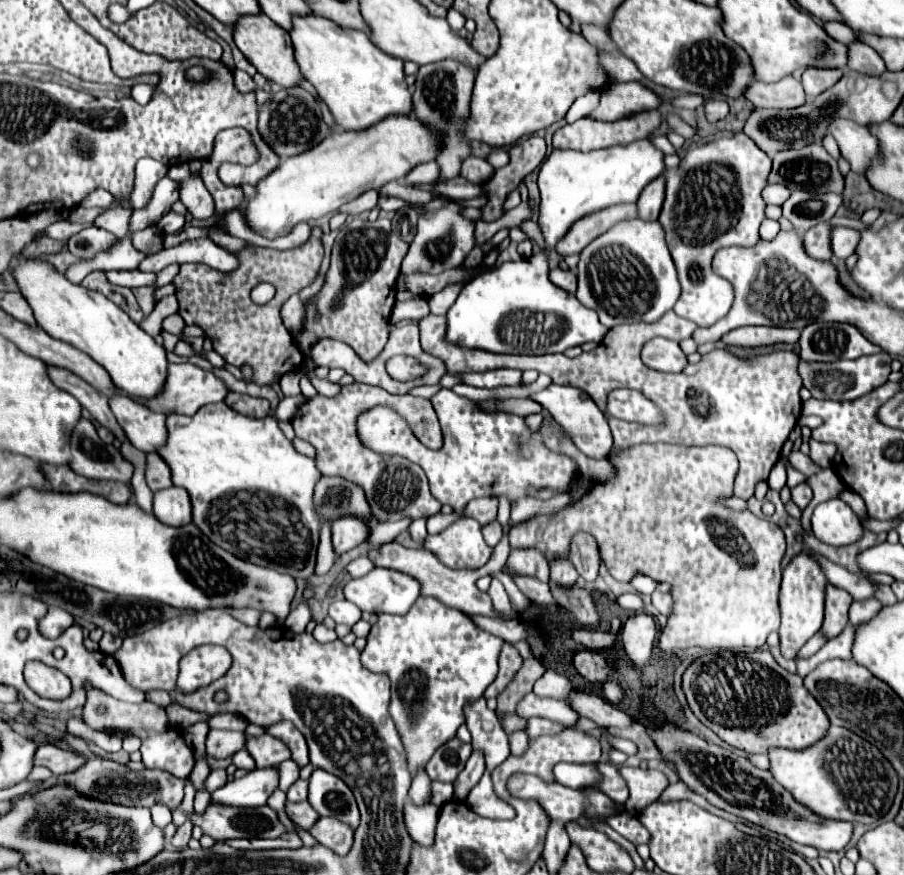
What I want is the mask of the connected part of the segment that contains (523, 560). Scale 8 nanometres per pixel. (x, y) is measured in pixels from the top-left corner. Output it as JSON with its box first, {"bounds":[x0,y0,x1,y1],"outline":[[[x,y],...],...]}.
{"bounds":[503,549,549,581],"outline":[[[527,549],[527,553],[511,553],[503,573],[509,577],[537,577],[539,581],[549,581],[549,563],[543,561],[543,553],[535,553],[535,549]]]}

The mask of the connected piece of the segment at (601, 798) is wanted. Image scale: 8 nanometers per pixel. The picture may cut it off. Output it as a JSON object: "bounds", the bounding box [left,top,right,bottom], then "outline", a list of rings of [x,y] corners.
{"bounds":[507,773,615,821],"outline":[[[513,773],[509,777],[509,781],[507,781],[507,789],[517,799],[533,799],[533,801],[537,801],[543,807],[543,811],[549,815],[549,819],[573,821],[573,819],[579,819],[579,817],[585,817],[585,815],[605,815],[607,817],[607,815],[611,815],[611,811],[615,807],[615,803],[607,795],[593,793],[593,789],[587,789],[585,793],[581,793],[581,791],[563,787],[559,783],[547,783],[541,777],[529,775],[529,773]]]}

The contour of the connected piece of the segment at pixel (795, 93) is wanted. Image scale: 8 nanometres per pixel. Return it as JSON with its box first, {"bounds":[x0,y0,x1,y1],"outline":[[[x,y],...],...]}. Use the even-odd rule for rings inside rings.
{"bounds":[745,77,807,109],"outline":[[[783,77],[777,83],[755,81],[745,95],[755,107],[773,107],[773,109],[795,109],[807,101],[807,95],[801,87],[801,81],[795,77]]]}

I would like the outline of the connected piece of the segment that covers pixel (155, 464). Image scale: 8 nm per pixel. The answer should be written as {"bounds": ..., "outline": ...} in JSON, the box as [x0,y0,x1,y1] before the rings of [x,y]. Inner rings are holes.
{"bounds":[145,453,173,493],"outline":[[[149,453],[147,455],[145,479],[147,479],[147,485],[149,485],[149,489],[153,493],[155,491],[161,491],[161,489],[167,489],[167,487],[173,487],[171,469],[167,467],[167,463],[157,453]]]}

